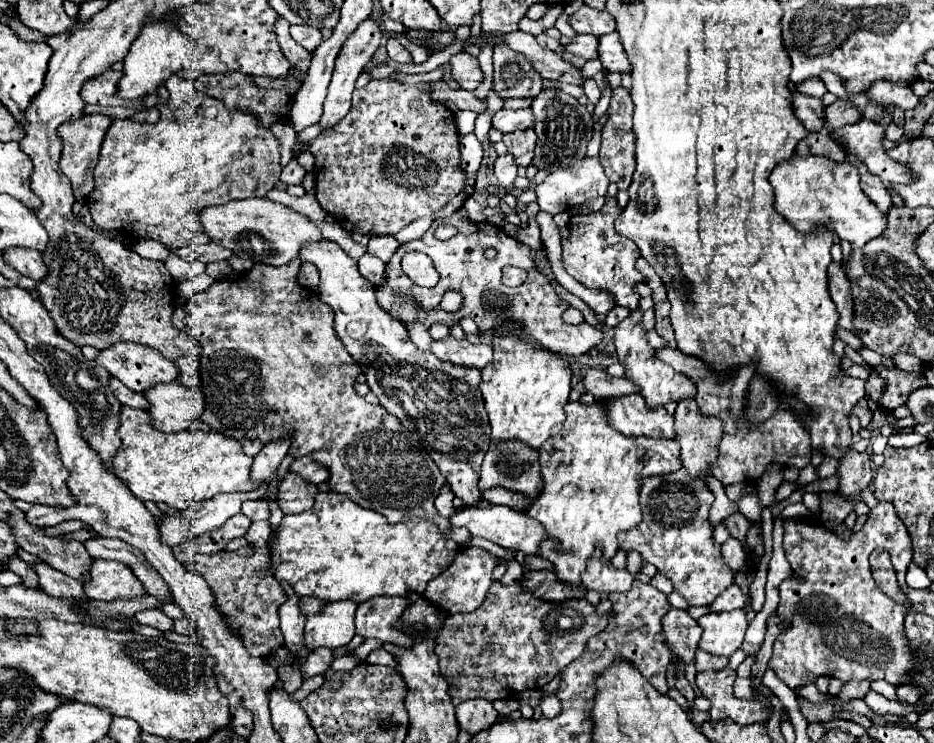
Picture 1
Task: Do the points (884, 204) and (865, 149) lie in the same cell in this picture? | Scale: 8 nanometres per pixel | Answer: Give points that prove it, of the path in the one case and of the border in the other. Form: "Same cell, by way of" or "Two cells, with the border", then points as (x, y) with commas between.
Two cells, with the border (855, 159), (861, 161), (868, 168), (868, 173), (874, 174), (876, 177), (879, 177), (886, 185)

